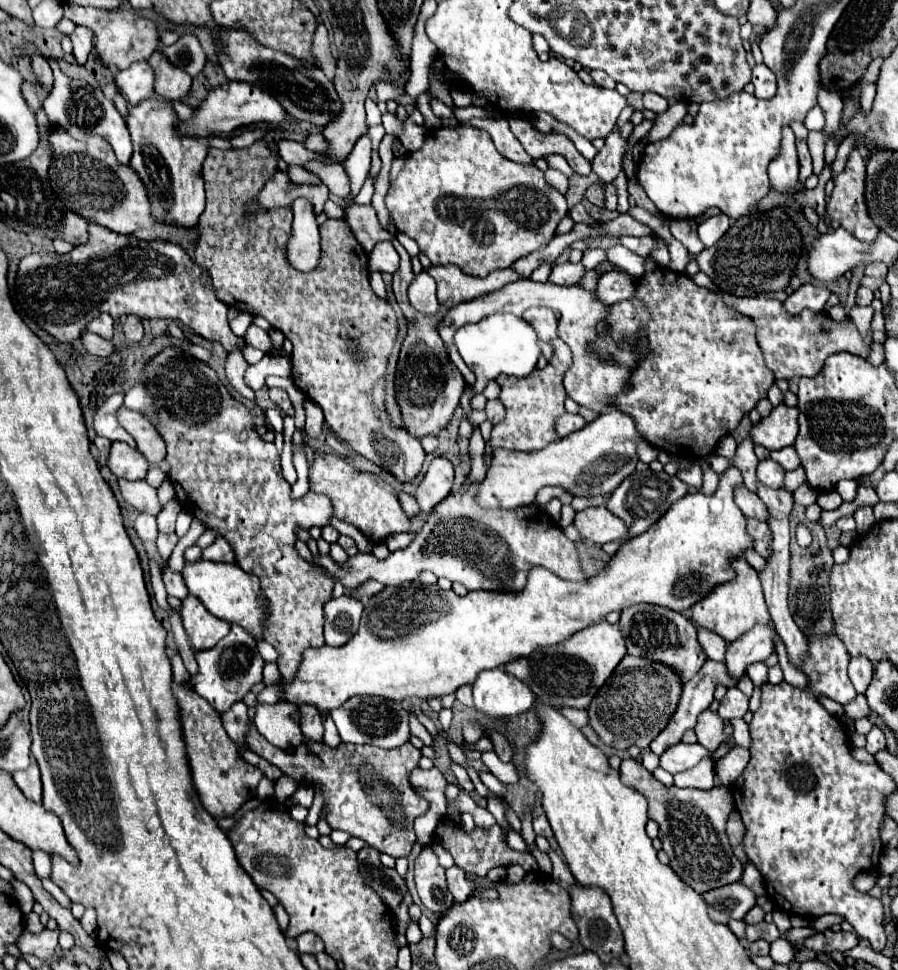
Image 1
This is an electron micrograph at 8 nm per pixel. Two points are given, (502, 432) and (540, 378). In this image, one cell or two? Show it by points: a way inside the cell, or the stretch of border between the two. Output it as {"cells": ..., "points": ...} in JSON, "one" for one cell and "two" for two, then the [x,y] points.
{"cells":"one","points":[[530,406]]}

